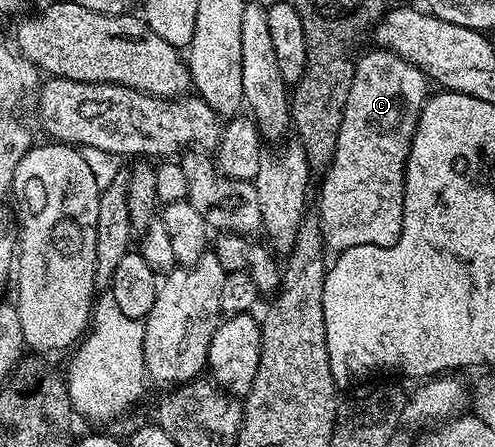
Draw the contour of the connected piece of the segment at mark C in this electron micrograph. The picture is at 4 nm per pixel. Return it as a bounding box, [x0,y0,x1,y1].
[319,48,431,252]

